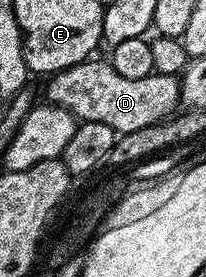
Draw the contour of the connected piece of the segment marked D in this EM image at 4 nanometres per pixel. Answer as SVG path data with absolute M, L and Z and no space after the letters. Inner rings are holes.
M99 57L56 71L46 83L46 102L50 106L65 109L76 120L85 123L101 121L101 125L109 125L109 129L116 133L133 133L154 123L162 123L174 116L180 106L180 80L176 76L152 73L145 77L121 77L109 61L103 60L102 63Z

